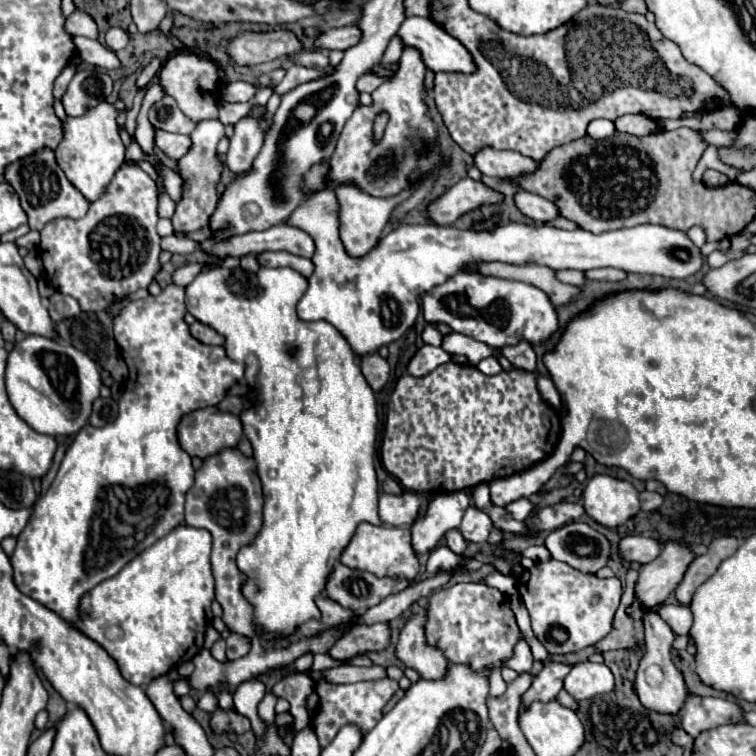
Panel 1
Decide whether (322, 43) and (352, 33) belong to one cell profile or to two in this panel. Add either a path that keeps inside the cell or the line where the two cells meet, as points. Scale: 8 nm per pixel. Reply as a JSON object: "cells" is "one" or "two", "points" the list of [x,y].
{"cells":"one","points":[[337,34]]}

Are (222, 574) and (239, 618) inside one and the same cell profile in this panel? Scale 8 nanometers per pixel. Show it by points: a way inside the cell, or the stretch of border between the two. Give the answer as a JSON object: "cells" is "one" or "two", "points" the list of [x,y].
{"cells":"one","points":[[230,619]]}

